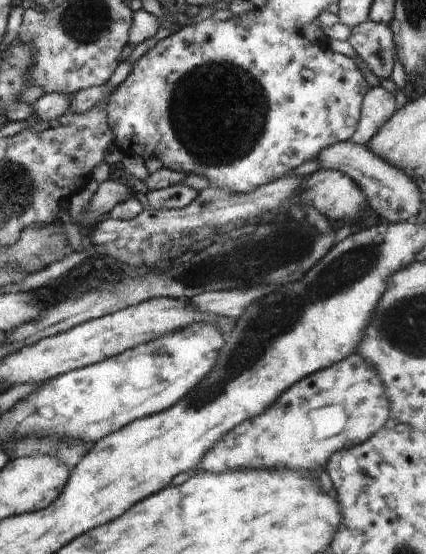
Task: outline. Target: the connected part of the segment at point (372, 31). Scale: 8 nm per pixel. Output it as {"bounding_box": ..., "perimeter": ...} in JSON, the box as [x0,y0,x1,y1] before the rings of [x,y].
{"bounding_box":[348,19,396,78],"perimeter":[[[367,19],[351,28],[348,41],[377,78],[390,78],[396,61],[396,45],[389,28]]]}

